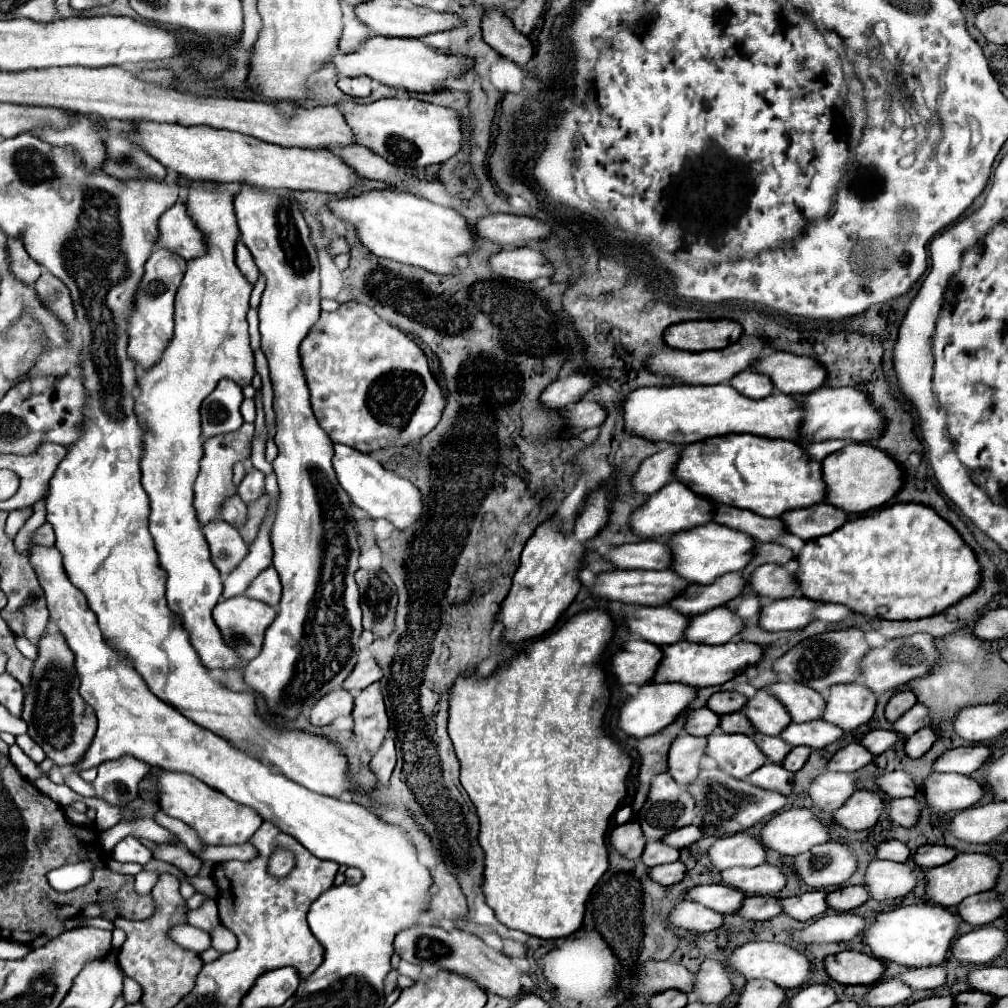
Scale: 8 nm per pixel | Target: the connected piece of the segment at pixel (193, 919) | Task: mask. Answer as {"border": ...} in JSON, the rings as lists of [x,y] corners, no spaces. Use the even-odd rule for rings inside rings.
{"border":[[[207,899],[199,909],[189,911],[187,919],[193,927],[199,927],[203,931],[211,931],[215,929],[215,925],[221,925],[219,915],[217,915],[217,903],[213,899]]]}

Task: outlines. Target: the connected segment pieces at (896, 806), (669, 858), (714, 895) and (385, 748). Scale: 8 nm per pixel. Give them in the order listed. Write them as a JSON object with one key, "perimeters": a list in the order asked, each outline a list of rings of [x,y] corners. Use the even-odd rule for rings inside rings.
{"perimeters":[[[[891,799],[889,805],[887,805],[887,809],[889,809],[889,817],[897,825],[913,827],[917,823],[919,803],[915,799]]],[[[651,841],[645,845],[643,855],[639,857],[639,861],[647,867],[655,867],[655,865],[663,865],[663,863],[673,863],[679,859],[679,849],[663,845],[661,841]]],[[[697,885],[687,891],[685,899],[693,903],[701,903],[721,915],[731,915],[741,907],[743,893],[727,885]]],[[[387,737],[383,741],[383,745],[379,747],[379,751],[373,755],[373,759],[369,763],[369,769],[377,775],[377,779],[383,785],[387,785],[389,777],[393,773],[393,767],[395,767],[395,741]]]]}

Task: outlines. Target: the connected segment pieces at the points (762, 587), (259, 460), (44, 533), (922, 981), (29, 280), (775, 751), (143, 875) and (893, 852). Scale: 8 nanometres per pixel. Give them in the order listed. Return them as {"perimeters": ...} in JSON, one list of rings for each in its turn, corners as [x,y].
{"perimeters":[[[[773,563],[757,567],[751,573],[747,583],[757,595],[769,597],[769,599],[785,599],[799,593],[797,591],[799,587],[793,581],[793,575],[787,573],[781,565],[773,565]]],[[[267,433],[261,437],[253,439],[253,453],[251,453],[251,463],[255,469],[263,471],[265,475],[273,473],[273,465],[265,461],[265,441],[267,441]]],[[[45,523],[43,527],[39,527],[31,539],[31,543],[35,545],[53,545],[55,543],[55,533],[53,533],[53,527],[49,523]]],[[[921,967],[921,969],[907,969],[899,975],[899,979],[911,989],[937,989],[945,983],[945,967]]],[[[11,237],[7,243],[7,261],[9,271],[25,285],[33,287],[41,275],[41,265],[29,257],[23,243],[17,237]]],[[[755,733],[753,739],[759,745],[759,749],[767,755],[769,763],[781,763],[785,755],[791,751],[791,745],[787,745],[781,737],[769,737],[763,733]]],[[[141,871],[139,875],[135,875],[135,891],[139,895],[149,895],[153,885],[157,883],[157,873],[149,873],[149,871]]],[[[883,841],[883,843],[877,845],[877,855],[875,857],[905,863],[909,859],[909,849],[901,841]]]]}

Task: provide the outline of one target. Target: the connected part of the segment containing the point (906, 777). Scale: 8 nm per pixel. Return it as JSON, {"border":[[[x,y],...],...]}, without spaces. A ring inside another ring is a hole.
{"border":[[[893,771],[893,773],[877,775],[875,787],[877,787],[877,791],[885,793],[887,797],[913,797],[917,793],[911,775],[905,771]]]}

